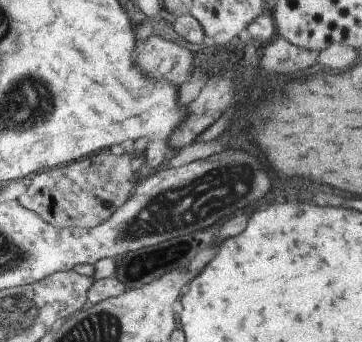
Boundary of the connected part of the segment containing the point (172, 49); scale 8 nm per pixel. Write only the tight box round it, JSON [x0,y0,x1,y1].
[134,37,192,85]

